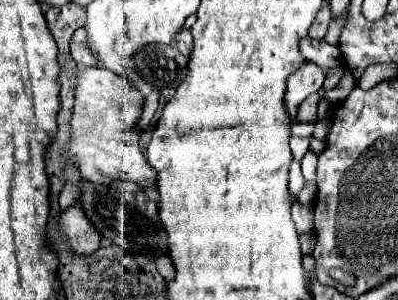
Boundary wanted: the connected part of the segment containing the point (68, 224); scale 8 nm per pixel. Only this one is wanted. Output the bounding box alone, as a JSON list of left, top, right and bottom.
[60,202,100,254]

